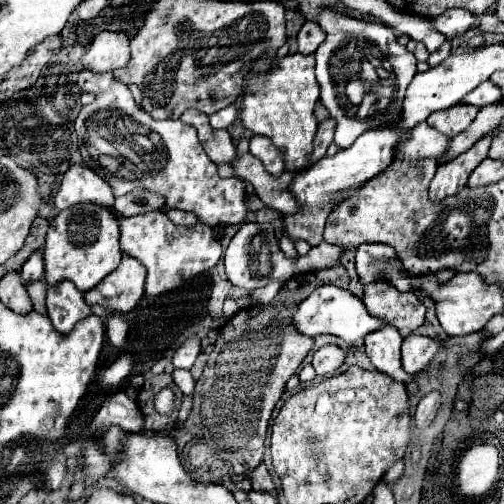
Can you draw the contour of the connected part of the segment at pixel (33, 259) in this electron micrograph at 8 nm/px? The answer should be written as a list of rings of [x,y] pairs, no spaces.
[[[34,252],[34,256],[30,256],[30,260],[26,260],[26,264],[20,270],[20,278],[22,284],[26,286],[28,282],[40,280],[44,276],[44,260],[42,260],[42,252]]]

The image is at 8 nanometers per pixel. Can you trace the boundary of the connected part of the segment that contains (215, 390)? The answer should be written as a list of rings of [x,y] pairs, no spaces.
[[[334,264],[316,274],[306,274],[306,286],[300,284],[294,290],[280,290],[274,302],[244,308],[218,330],[214,350],[194,388],[194,406],[182,428],[178,424],[172,432],[178,450],[184,450],[188,444],[206,444],[214,450],[236,452],[238,446],[244,460],[258,454],[264,458],[264,438],[270,414],[286,390],[288,378],[298,372],[314,342],[296,332],[292,326],[292,312],[308,292],[324,284],[348,288],[346,268]]]

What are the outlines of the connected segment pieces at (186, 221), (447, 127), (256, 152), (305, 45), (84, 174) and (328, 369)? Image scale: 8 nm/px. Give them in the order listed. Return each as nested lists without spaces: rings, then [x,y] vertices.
[[[164,208],[164,212],[178,226],[194,226],[198,222],[192,212],[182,212],[182,210],[174,210],[174,208],[168,208],[168,210]]]
[[[456,104],[454,108],[434,112],[428,118],[428,124],[432,128],[440,128],[440,132],[446,132],[448,136],[456,136],[468,128],[468,124],[474,122],[476,114],[480,108],[476,106],[466,106],[466,104]]]
[[[254,136],[249,141],[249,152],[266,166],[268,174],[280,176],[284,172],[282,152],[278,152],[278,148],[274,148],[274,144],[270,144],[270,140],[266,140],[262,136]]]
[[[306,22],[298,32],[298,52],[314,54],[316,48],[326,40],[324,30],[316,22]]]
[[[74,164],[62,178],[60,190],[54,196],[54,206],[58,210],[66,210],[72,204],[92,202],[114,212],[114,192],[110,184],[100,178],[86,164]]]
[[[326,344],[314,352],[312,366],[318,376],[330,376],[330,374],[334,374],[336,368],[340,368],[344,364],[346,356],[348,356],[348,352],[342,346]]]

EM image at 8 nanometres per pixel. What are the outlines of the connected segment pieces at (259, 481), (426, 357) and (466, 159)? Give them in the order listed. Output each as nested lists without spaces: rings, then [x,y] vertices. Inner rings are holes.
[[[260,464],[256,470],[250,472],[250,480],[252,480],[252,488],[260,490],[260,492],[272,492],[274,490],[274,482],[268,474],[266,464]]]
[[[410,334],[402,342],[402,368],[410,376],[426,370],[432,364],[438,348],[440,348],[440,342],[434,338],[428,338],[422,334]]]
[[[486,136],[486,140],[478,140],[474,148],[466,150],[464,154],[456,156],[446,164],[440,164],[434,180],[430,182],[430,200],[442,202],[444,198],[458,194],[466,186],[468,176],[474,172],[474,168],[484,158],[488,158],[490,142],[492,142],[492,136]]]

